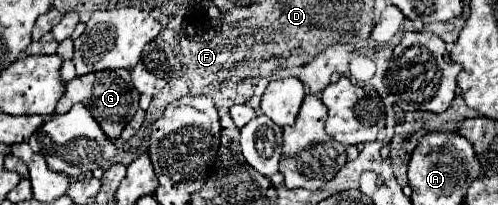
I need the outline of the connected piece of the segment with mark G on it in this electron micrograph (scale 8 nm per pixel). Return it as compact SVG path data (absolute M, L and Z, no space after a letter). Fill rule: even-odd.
M125 69L99 71L99 73L87 73L87 75L67 81L63 99L59 99L55 111L65 113L75 103L83 103L91 111L95 121L101 125L105 135L109 135L109 139L117 139L121 135L123 127L129 123L131 115L135 115L135 111L139 109L139 93L131 83L129 71L125 71Z

